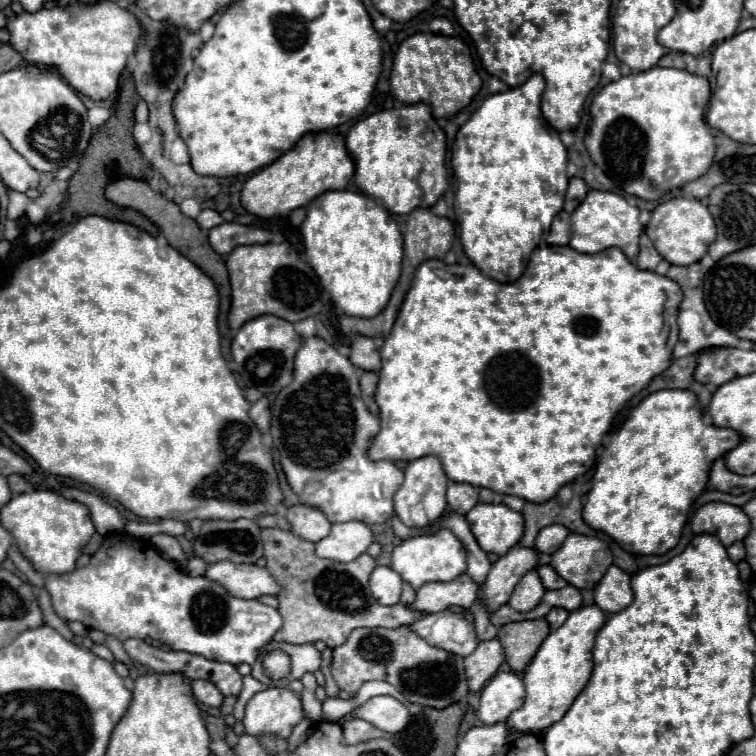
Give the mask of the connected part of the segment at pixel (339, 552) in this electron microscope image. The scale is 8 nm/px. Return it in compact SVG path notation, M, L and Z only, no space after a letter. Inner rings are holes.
M358 520L334 524L332 532L316 544L320 558L336 562L352 562L372 544L372 530Z

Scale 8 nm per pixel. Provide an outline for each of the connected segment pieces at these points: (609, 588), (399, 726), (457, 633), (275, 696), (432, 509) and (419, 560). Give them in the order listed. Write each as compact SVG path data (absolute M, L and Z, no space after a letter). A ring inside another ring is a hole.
M610 566L602 582L594 590L594 602L606 614L616 614L626 606L630 606L632 600L634 600L634 592L630 586L630 574L626 574L618 566Z
M374 696L374 698L370 698L368 702L364 702L362 706L358 706L354 710L354 716L376 724L376 728L380 728L388 734L396 734L396 732L404 730L404 726L410 720L408 708L392 696Z
M450 610L426 614L424 620L418 620L410 628L428 640L428 644L444 648L456 656L472 654L478 644L474 624L466 616L454 614Z
M268 688L246 704L244 730L252 736L278 734L288 738L292 728L304 718L302 700L290 688Z
M424 456L412 460L404 470L404 482L394 494L394 512L406 526L426 528L446 510L446 484L448 478L436 456Z
M440 528L434 534L420 534L394 546L392 568L408 582L414 590L428 582L448 582L466 572L466 550L462 542L448 528Z

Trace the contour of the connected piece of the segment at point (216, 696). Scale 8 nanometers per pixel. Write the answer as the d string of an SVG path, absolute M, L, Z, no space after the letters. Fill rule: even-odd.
M192 680L190 682L190 688L192 688L192 694L198 702L206 704L206 706L212 706L212 708L218 708L224 700L224 696L220 694L220 690L208 682L208 680Z

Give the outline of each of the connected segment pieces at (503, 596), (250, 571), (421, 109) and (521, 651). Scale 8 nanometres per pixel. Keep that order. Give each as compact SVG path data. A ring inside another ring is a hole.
M516 544L506 556L498 558L498 562L492 564L492 570L484 584L478 590L478 596L484 598L488 612L494 612L502 604L508 602L514 586L518 580L538 568L538 550L536 548L524 548Z
M210 564L206 576L224 584L224 588L228 588L228 592L236 598L278 596L282 590L276 578L256 564Z
M428 104L382 110L356 122L346 134L346 148L356 166L356 186L366 196L380 200L392 214L410 214L414 208L434 206L448 186L440 162L436 162L446 156L446 134L434 122Z
M544 618L510 622L498 628L498 640L504 646L506 662L514 672L522 672L534 654L538 652L542 640L550 634L550 626Z

